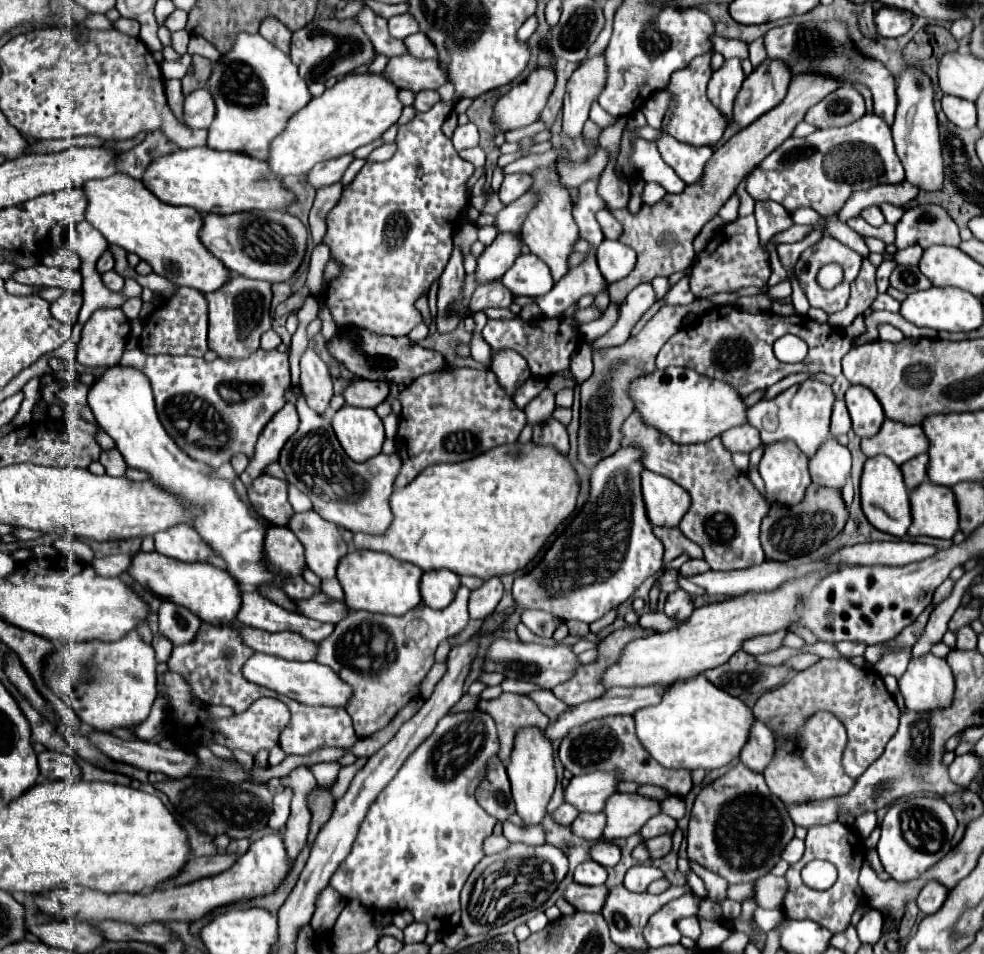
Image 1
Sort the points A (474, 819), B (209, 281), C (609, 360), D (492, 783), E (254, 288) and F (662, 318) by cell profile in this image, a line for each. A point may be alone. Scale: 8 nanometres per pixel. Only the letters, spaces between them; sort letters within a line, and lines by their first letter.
A
B
C F
D
E

